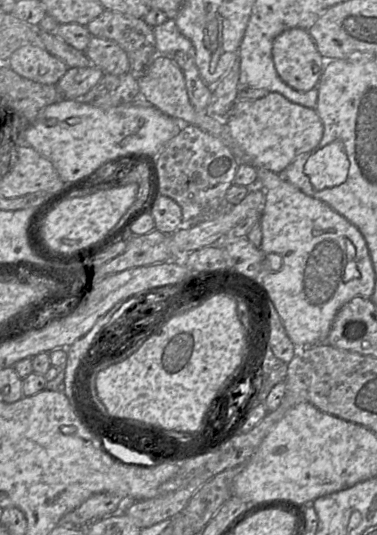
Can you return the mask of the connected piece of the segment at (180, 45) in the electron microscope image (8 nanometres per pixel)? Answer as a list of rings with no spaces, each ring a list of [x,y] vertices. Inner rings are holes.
[[[168,18],[163,24],[153,27],[157,54],[169,55],[176,51],[185,52],[195,58],[195,48],[177,28],[175,18]]]

